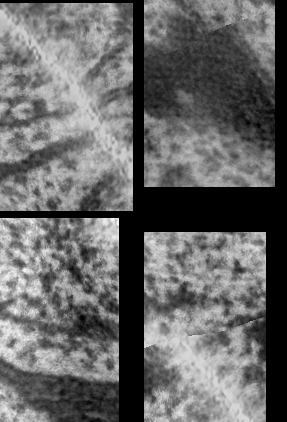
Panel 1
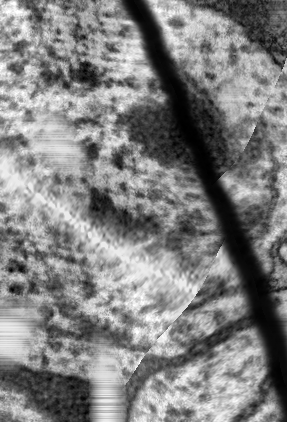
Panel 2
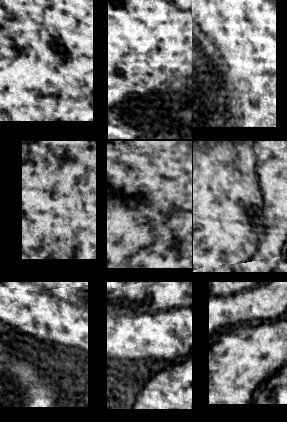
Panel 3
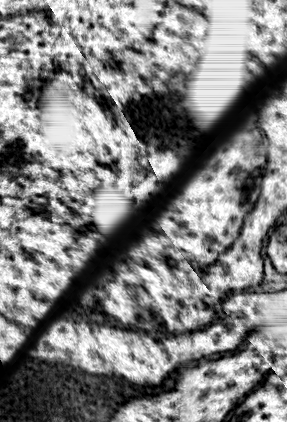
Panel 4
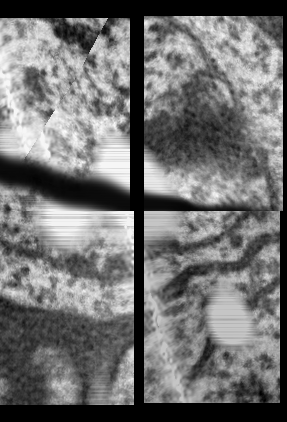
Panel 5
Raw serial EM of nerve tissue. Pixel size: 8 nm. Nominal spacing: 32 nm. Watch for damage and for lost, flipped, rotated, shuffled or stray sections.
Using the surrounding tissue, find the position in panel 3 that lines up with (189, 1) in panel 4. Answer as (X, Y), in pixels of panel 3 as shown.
(186, 5)

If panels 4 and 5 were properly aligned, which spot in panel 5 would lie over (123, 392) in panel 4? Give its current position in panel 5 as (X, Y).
(129, 332)

